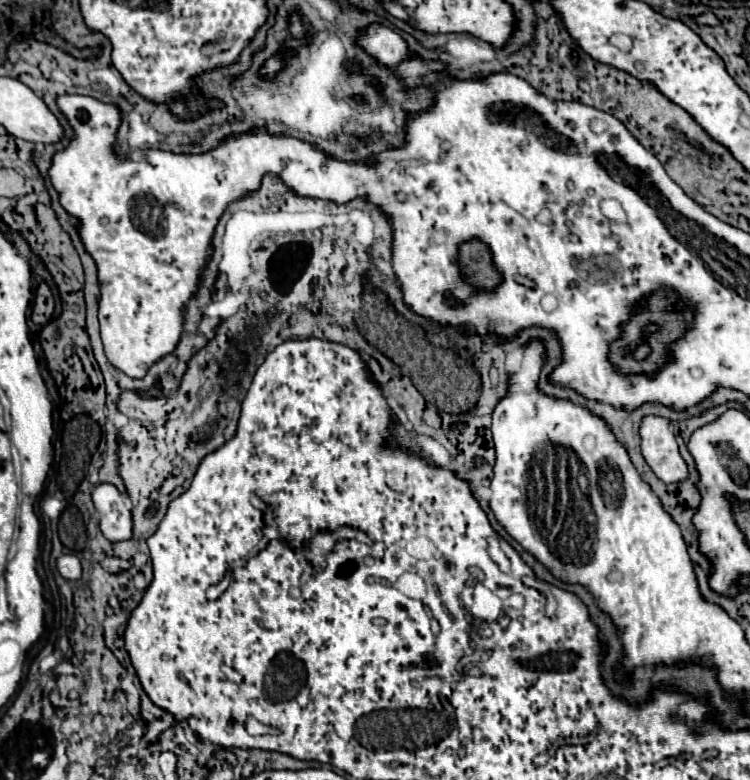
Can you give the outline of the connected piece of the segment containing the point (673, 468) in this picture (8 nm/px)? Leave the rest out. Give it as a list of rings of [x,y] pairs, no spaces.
[[[648,416],[642,422],[640,436],[642,436],[642,454],[648,466],[662,482],[666,484],[684,482],[688,478],[688,464],[680,456],[668,420]]]

